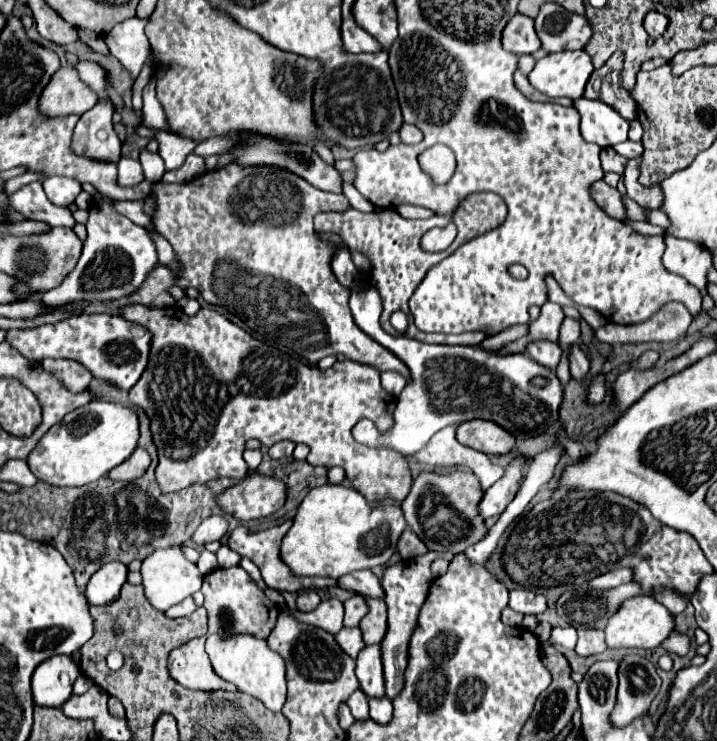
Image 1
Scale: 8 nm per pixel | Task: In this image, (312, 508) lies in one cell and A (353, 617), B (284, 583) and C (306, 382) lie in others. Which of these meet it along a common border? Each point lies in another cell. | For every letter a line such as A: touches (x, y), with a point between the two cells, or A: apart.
A: apart
B: touches (289, 567)
C: touches (366, 498)

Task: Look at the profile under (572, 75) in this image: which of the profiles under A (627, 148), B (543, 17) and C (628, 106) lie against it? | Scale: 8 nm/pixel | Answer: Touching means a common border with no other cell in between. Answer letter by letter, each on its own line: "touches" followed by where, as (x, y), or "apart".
A: apart
B: touches (565, 50)
C: touches (586, 82)

